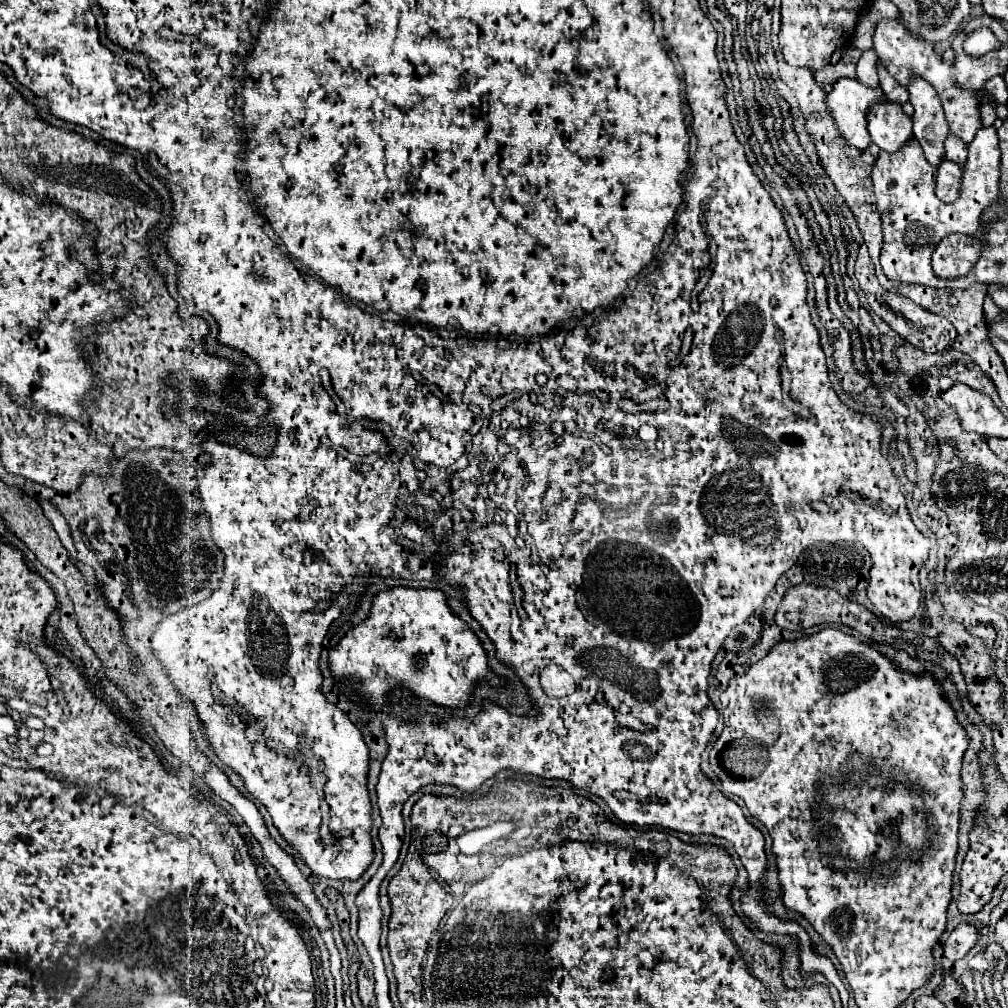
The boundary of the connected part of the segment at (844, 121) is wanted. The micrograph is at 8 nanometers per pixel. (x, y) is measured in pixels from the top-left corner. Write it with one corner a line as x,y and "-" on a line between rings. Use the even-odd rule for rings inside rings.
842,78
832,84
832,90
826,94
826,108
846,142
870,144
866,110
876,100
882,100
880,88
866,88
854,78

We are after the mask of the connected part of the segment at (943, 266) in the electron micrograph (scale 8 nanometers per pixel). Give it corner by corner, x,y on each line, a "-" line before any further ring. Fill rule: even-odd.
950,234
938,244
932,254
934,274
944,280
962,278
974,268
980,254
982,240
974,240
974,236

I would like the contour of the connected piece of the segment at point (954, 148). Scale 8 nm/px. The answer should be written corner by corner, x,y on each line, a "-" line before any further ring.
948,132
944,146
946,146
946,158
952,162
958,162
960,168
964,168
964,162
968,156
968,146
962,144
962,140
958,140
958,136
954,136
952,132

